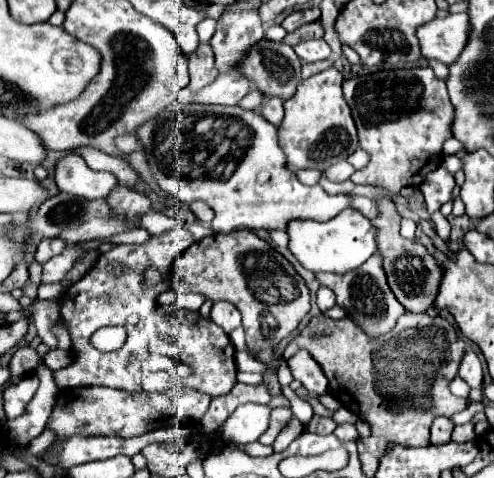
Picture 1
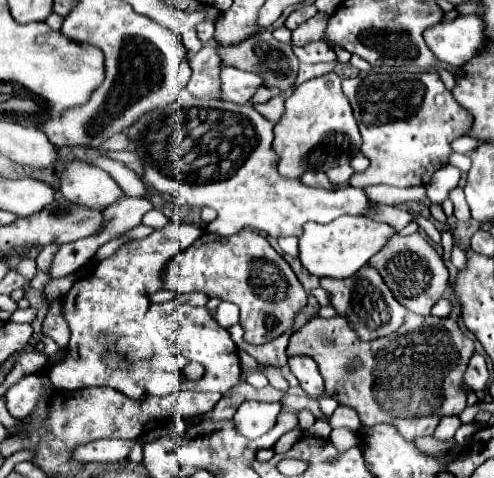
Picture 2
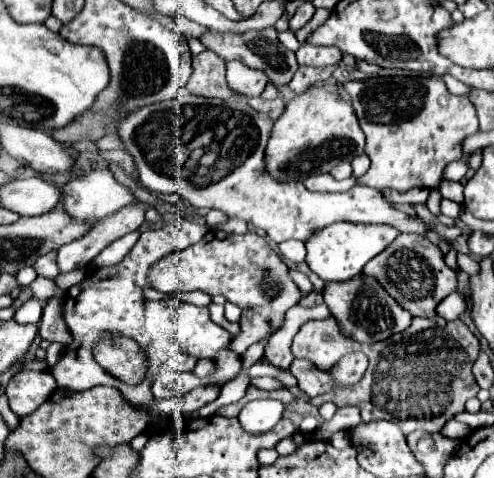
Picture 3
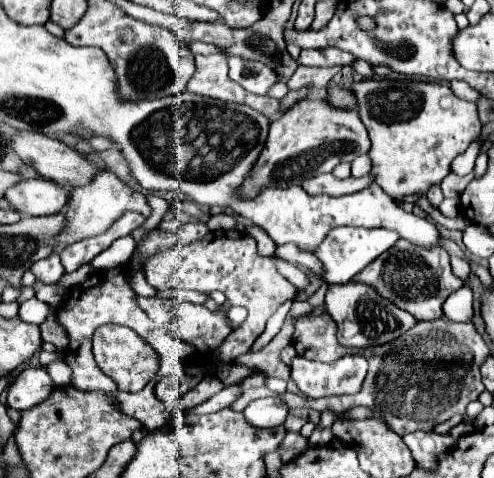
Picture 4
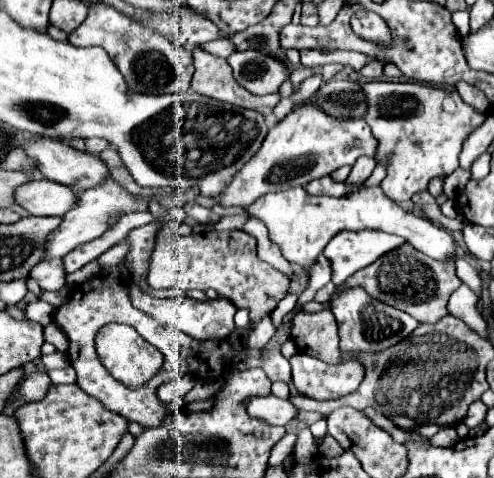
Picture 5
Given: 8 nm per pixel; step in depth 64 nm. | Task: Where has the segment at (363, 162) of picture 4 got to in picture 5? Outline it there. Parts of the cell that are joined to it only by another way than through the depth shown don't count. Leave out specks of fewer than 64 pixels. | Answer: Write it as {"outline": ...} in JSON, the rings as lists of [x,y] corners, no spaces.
{"outline":[[[360,156],[360,160],[356,160],[356,164],[352,166],[352,172],[350,172],[350,176],[346,178],[346,182],[348,182],[348,184],[360,184],[360,182],[364,182],[364,180],[372,174],[374,166],[376,166],[376,162],[374,162],[372,158]]]}

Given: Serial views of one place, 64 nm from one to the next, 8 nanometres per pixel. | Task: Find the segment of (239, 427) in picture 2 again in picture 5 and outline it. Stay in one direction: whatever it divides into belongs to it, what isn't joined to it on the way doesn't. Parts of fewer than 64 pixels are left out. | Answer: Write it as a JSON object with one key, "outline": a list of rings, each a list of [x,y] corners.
{"outline":[[[274,394],[252,398],[246,410],[252,418],[258,418],[272,426],[284,426],[296,416],[296,408],[290,404],[290,400],[282,400]]]}

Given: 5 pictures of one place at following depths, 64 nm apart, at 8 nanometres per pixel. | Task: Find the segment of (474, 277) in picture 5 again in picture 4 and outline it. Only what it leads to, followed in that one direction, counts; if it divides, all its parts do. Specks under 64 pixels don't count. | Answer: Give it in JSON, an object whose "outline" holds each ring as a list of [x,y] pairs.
{"outline":[[[451,258],[450,264],[452,267],[452,271],[458,278],[461,280],[466,280],[468,278],[468,274],[470,274],[470,266],[466,260],[461,258]]]}

